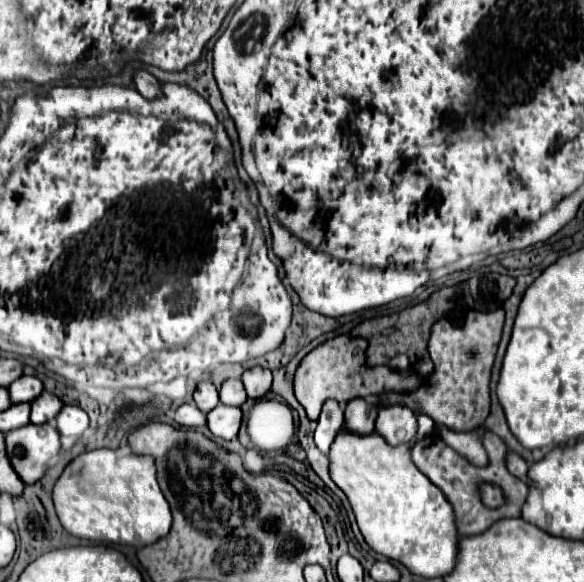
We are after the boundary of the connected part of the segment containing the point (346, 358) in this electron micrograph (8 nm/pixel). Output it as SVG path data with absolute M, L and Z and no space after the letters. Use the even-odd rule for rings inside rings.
M337 336L337 338L331 338L331 340L323 342L323 344L319 344L313 352L309 352L301 360L301 364L299 364L297 372L295 372L295 396L297 396L299 404L305 408L309 420L317 420L319 418L321 406L329 398L333 398L341 406L345 406L353 398L379 396L379 394L387 394L387 392L415 390L419 386L419 376L415 376L415 374L411 374L409 378L403 378L399 372L391 370L389 366L367 368L365 364L359 362L361 358L353 358L355 344L357 346L361 344L361 348L363 348L363 344L367 344L367 342L363 338Z

